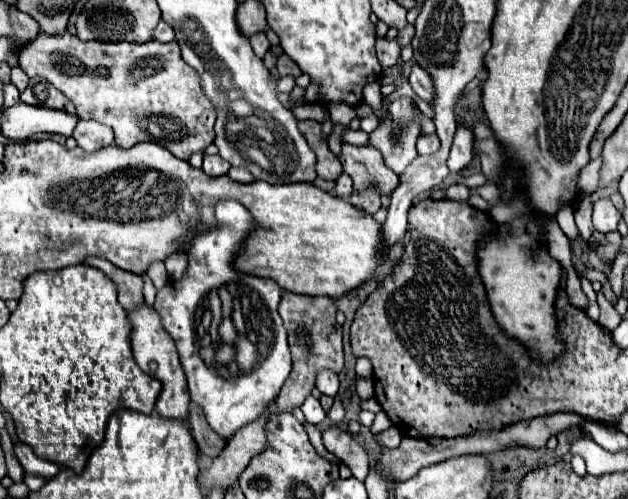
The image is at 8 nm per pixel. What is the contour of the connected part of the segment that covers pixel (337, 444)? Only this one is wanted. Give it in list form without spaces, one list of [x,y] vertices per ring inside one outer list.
[[[330,426],[322,430],[322,442],[328,452],[332,452],[336,458],[340,458],[342,464],[346,464],[354,478],[364,480],[368,474],[368,454],[364,448],[354,440],[354,436],[348,430],[342,430],[340,426]]]

